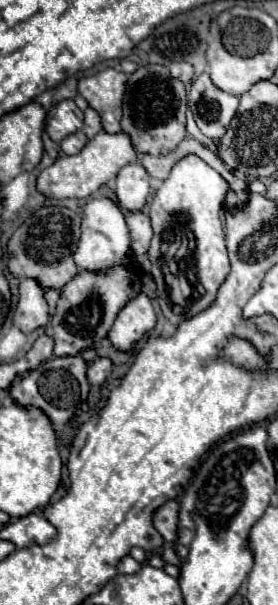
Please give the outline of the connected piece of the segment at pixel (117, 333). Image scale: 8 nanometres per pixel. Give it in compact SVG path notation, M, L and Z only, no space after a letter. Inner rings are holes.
M137 294L117 316L109 330L109 340L119 350L129 350L135 342L143 340L155 326L157 316L151 300L145 294Z

